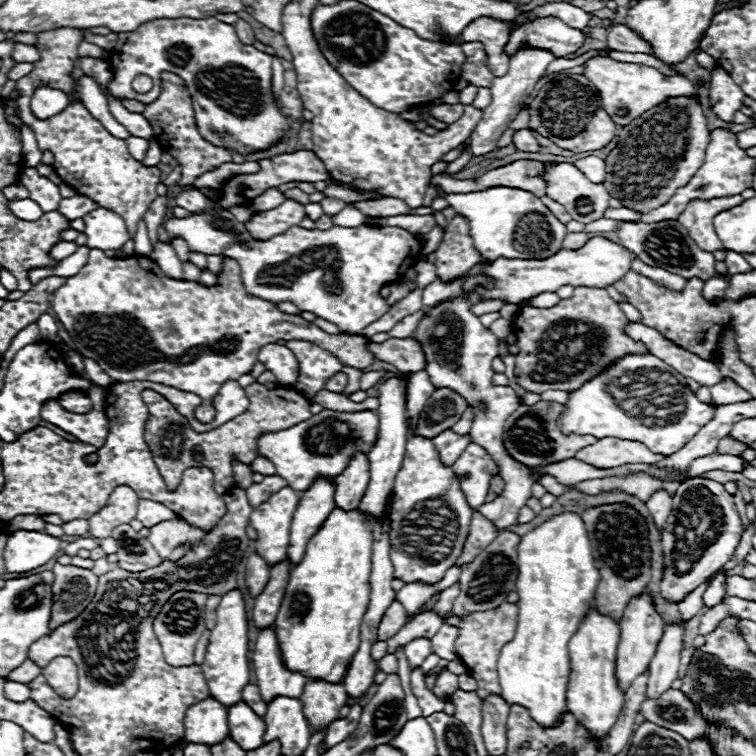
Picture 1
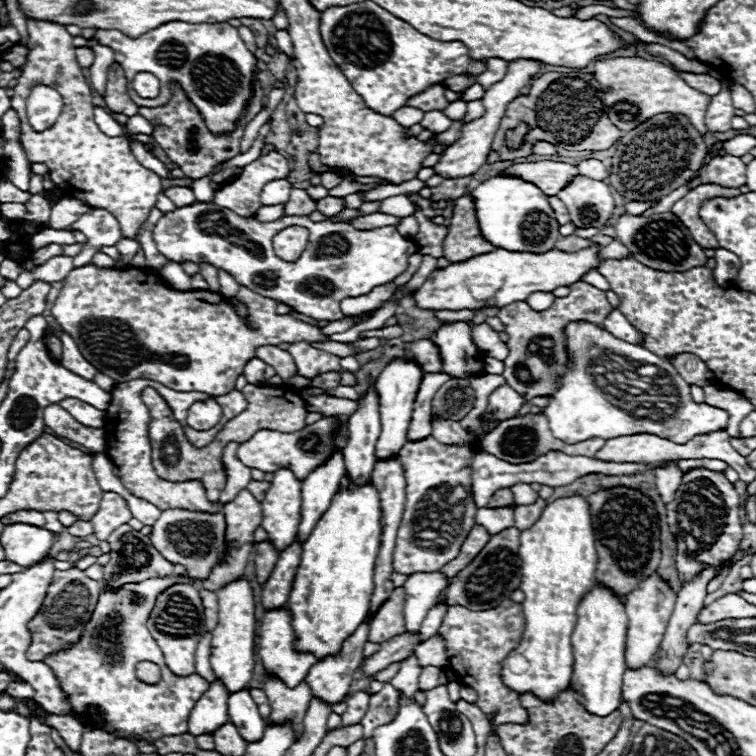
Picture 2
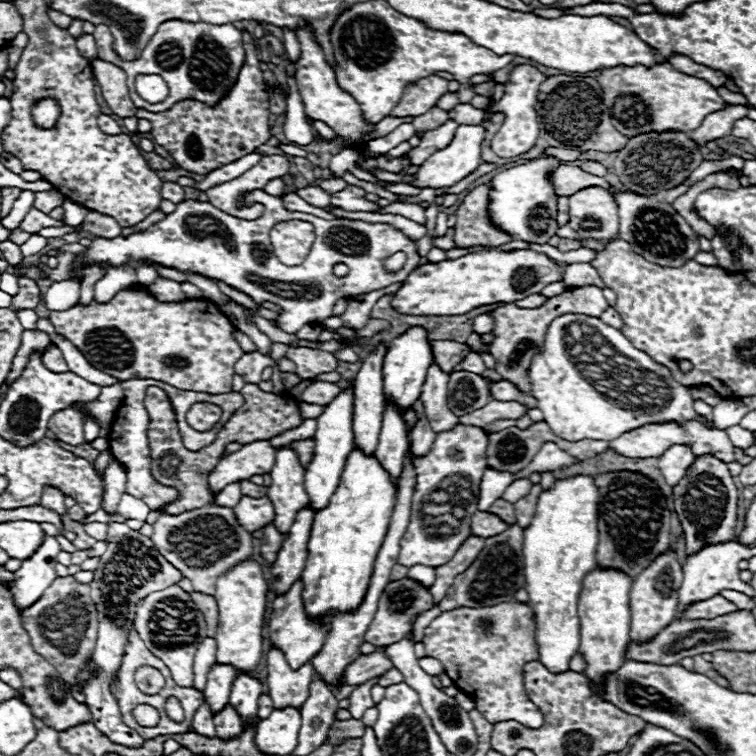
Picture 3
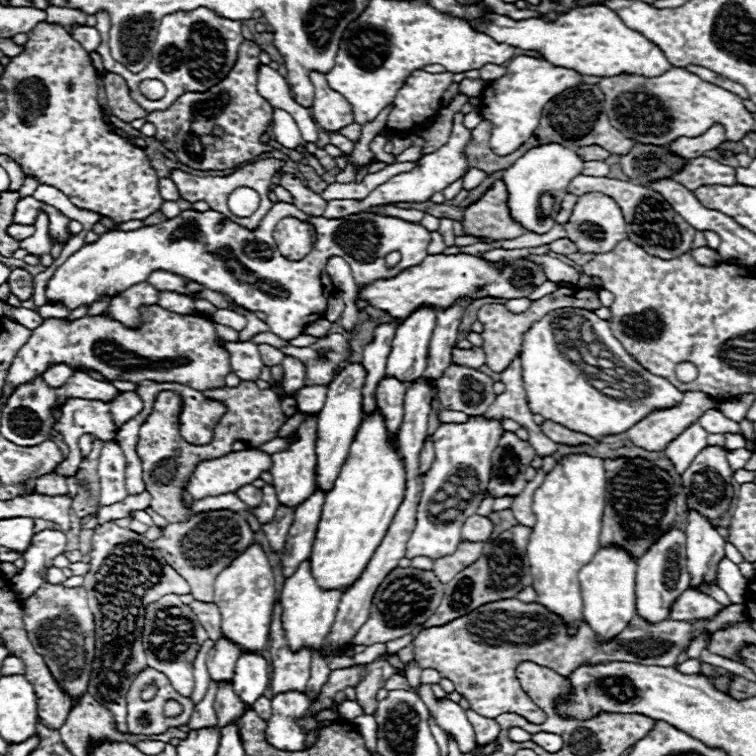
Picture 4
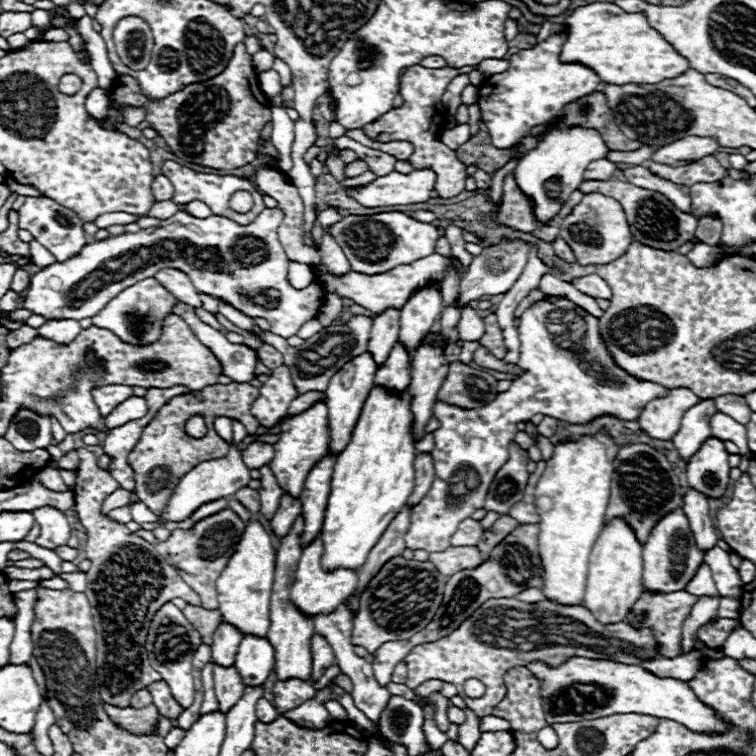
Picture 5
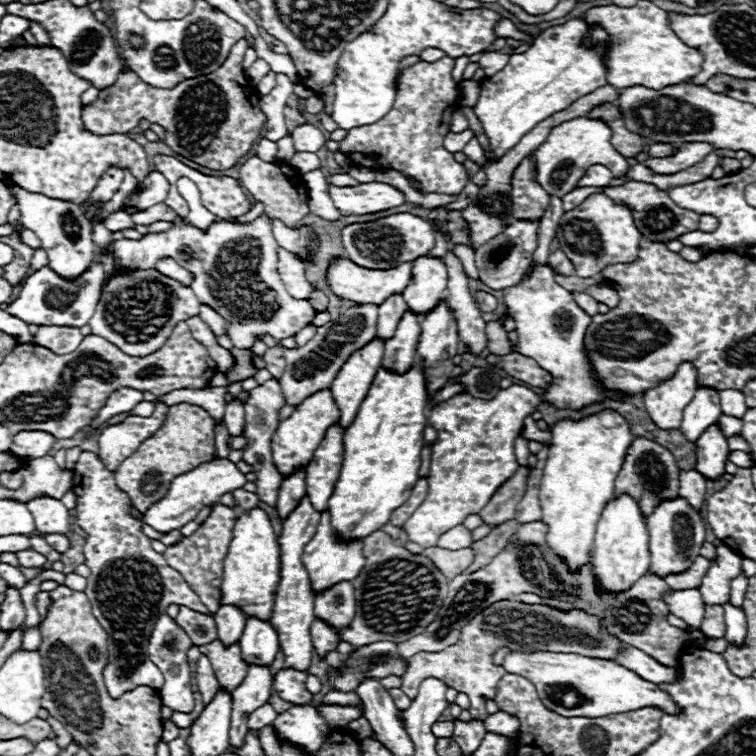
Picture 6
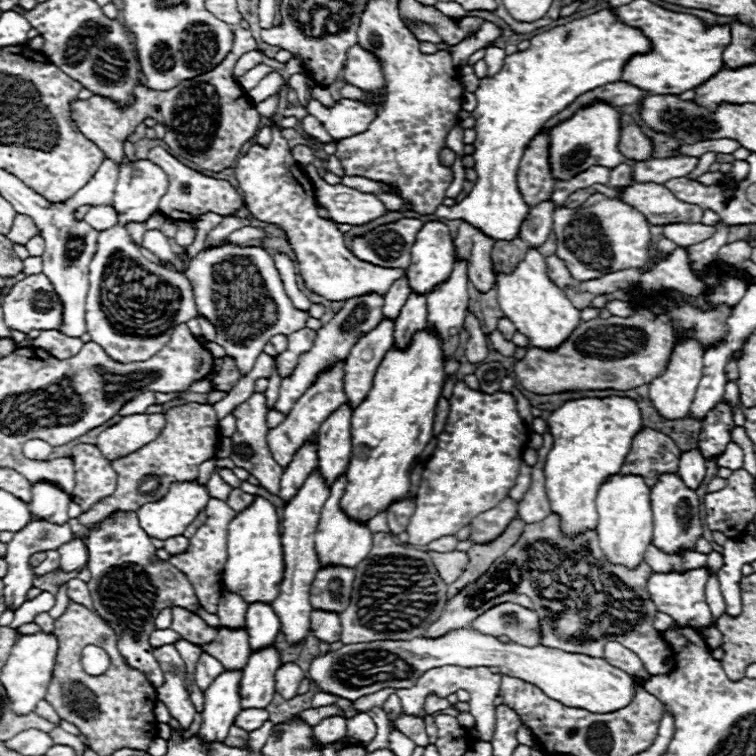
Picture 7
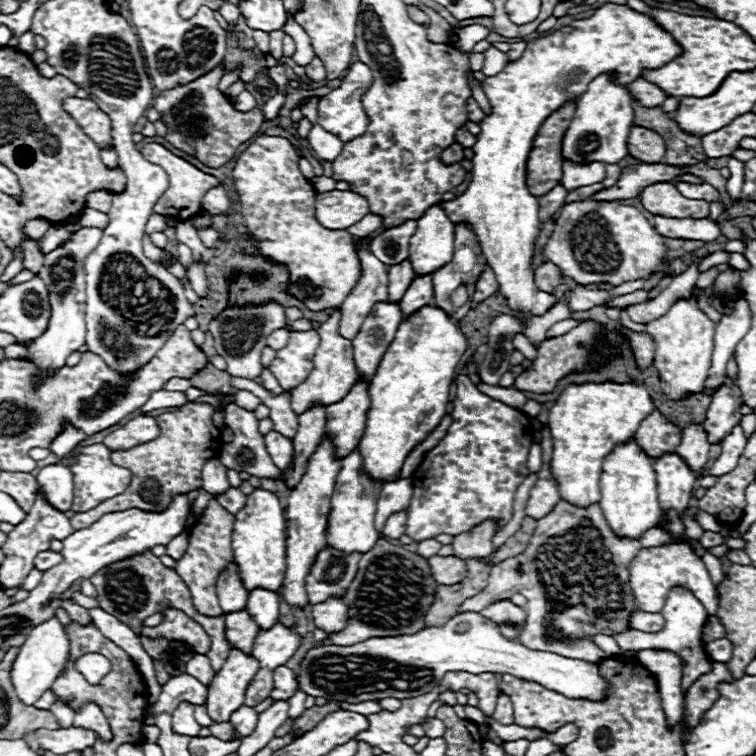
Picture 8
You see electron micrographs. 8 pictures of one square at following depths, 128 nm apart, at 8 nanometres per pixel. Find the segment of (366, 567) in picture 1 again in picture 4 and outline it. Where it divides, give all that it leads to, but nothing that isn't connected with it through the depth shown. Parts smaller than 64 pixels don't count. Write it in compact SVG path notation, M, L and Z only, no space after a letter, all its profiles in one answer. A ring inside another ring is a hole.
M376 412L370 418L364 418L350 446L350 456L346 458L334 488L326 494L326 502L322 506L310 556L312 574L320 588L346 590L360 578L404 500L404 478L402 458L388 444L382 414Z

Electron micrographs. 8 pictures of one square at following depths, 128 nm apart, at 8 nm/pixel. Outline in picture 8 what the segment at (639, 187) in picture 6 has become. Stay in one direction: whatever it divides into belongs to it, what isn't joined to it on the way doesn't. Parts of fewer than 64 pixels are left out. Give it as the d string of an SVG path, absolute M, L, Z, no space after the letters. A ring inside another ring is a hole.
M660 182L650 184L640 194L642 206L654 216L668 218L706 218L710 212L710 204L704 200L688 200L684 198L674 184Z

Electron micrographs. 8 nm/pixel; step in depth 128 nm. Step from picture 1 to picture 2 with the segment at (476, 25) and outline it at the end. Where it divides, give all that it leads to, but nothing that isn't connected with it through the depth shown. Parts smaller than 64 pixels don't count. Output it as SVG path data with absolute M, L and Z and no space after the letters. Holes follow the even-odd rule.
M492 58L490 64L488 64L488 68L486 68L486 72L480 74L480 86L482 86L484 90L488 90L496 80L500 80L500 78L505 76L507 68L508 62L498 60L498 58Z

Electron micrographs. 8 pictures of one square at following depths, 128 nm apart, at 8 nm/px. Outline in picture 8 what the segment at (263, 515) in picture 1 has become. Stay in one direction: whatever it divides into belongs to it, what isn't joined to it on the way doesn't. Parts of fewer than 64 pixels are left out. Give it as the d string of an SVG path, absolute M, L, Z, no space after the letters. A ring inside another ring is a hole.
M334 312L322 326L320 326L320 348L316 350L314 356L314 370L310 372L308 380L304 384L292 388L292 410L300 416L312 406L330 406L334 402L340 402L354 386L358 374L354 366L354 356L352 356L352 342L344 340L338 336L338 318L340 312ZM271 430L264 436L264 444L272 462L284 470L292 460L292 440L288 440L286 436L280 436L280 432Z

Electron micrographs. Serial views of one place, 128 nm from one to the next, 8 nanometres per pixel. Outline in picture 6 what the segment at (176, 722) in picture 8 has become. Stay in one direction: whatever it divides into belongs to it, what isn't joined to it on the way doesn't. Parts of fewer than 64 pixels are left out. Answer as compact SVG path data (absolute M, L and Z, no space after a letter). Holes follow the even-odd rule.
M162 614L160 620L156 620L152 636L150 636L150 644L148 644L148 656L164 674L164 686L158 692L162 698L162 704L172 708L174 712L190 712L194 708L190 668L188 668L188 650L192 646L194 644L190 640L190 636L168 614Z

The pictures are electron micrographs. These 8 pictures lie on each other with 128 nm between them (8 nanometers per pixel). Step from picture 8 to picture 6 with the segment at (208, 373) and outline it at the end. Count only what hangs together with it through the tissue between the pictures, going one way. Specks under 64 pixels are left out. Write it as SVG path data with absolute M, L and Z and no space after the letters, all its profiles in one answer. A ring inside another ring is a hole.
M232 348L232 354L234 354L234 358L236 358L236 368L226 374L226 378L228 378L230 382L250 378L250 376L254 376L258 370L264 368L264 360L262 360L260 356L256 356L252 350Z

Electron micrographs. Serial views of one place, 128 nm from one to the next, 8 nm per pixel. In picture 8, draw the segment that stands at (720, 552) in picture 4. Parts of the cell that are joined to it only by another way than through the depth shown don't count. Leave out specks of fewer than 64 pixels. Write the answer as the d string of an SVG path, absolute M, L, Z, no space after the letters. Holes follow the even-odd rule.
M686 426L682 430L682 442L676 448L676 452L694 472L704 470L708 462L708 450L710 444L706 440L706 432L702 426Z

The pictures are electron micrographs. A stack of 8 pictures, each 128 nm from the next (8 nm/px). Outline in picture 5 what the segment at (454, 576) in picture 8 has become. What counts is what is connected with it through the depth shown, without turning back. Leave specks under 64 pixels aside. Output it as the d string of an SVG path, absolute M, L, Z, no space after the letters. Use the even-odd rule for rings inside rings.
M464 546L464 548L448 548L444 552L432 552L430 562L442 572L442 576L452 576L454 572L476 568L480 560L480 550L476 546Z

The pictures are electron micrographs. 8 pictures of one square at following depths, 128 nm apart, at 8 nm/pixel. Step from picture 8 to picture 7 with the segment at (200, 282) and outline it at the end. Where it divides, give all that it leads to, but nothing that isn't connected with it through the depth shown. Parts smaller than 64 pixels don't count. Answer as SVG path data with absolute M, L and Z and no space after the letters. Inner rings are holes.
M226 216L222 218L222 222L210 230L208 234L208 240L204 246L212 246L212 244L218 244L220 240L224 240L228 234L232 234L234 230L238 228L244 228L250 224L250 218L238 218L238 216Z

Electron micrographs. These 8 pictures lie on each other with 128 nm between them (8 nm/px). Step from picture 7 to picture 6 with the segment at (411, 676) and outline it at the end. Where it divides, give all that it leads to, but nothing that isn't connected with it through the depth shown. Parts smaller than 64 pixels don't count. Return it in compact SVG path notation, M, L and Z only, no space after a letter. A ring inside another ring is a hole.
M374 642L358 648L348 658L348 670L342 674L332 674L332 684L336 690L350 692L356 690L364 676L386 678L388 674L402 676L406 662L398 658L394 642ZM510 652L504 660L506 672L526 676L536 686L544 706L560 716L584 716L602 718L608 714L622 714L630 710L640 710L646 706L660 708L666 714L676 714L676 702L668 692L660 690L656 684L640 678L636 672L616 664L614 660L588 658L580 654L564 652Z

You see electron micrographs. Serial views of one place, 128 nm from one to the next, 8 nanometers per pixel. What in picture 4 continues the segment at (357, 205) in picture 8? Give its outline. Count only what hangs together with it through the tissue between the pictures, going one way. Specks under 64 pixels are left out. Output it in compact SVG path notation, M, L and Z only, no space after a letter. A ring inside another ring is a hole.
M462 124L454 126L452 134L450 134L450 140L448 140L448 144L444 144L444 148L438 148L436 152L426 154L414 170L402 172L402 174L390 178L388 182L384 182L382 186L378 186L376 190L372 190L364 198L364 206L378 206L378 204L390 204L390 202L424 202L424 200L430 200L430 196L434 192L442 192L446 186L456 182L460 176L464 176L470 170L468 160L464 156L464 148L470 144L470 140L472 140L472 130L464 128Z

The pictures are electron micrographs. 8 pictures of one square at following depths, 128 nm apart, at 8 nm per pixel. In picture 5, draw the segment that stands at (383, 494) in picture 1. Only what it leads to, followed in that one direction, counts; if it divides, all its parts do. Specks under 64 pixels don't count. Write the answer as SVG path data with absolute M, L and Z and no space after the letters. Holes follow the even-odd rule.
M430 284L418 292L404 304L400 312L400 332L398 342L406 346L412 354L420 342L432 332L434 324L440 320L442 314L442 296L436 284Z

